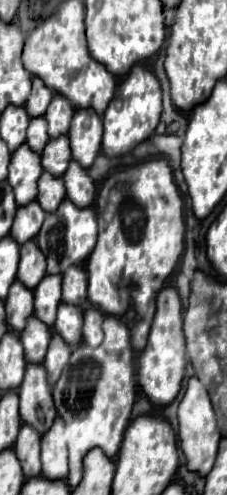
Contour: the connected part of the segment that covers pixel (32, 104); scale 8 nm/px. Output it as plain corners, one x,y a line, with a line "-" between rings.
35,77
33,79
33,91
31,91
31,95
29,95
27,103
25,103
25,109
27,109
29,117
43,117
45,111
47,111
47,105
51,103
51,97
53,97
51,89
47,89
43,85
43,81
39,81

